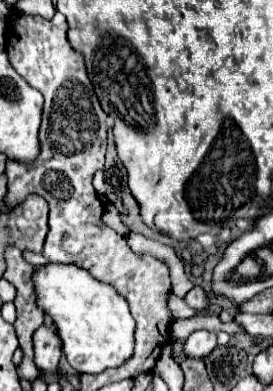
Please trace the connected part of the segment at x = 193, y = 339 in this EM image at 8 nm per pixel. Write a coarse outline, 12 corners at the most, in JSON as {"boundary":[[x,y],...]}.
{"boundary":[[197,330],[185,340],[187,358],[205,358],[217,334]]}

